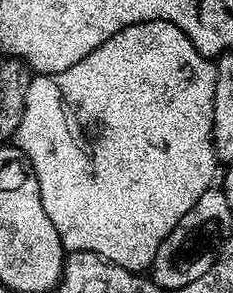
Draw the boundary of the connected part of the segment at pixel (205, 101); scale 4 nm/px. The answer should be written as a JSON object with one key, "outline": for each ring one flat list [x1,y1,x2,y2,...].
{"outline":[[145,21,144,23,136,23,135,25,124,27,116,35,112,35,112,39,108,39,108,43,96,47,96,51,92,51,92,55,84,55,84,59,80,59,80,63,76,63,76,67,68,67,68,71,60,71,59,73,40,73,31,76,28,95,24,99,24,115,20,119,20,127,16,134,16,144,18,150,30,160,30,166,34,169,34,174,36,175,38,186,40,187,40,199,44,203,44,211,48,215,48,219,52,219,52,227,56,227,56,235,60,235,60,243,62,244,63,249,70,253,95,253,96,255,100,255,104,261,111,261,113,265,119,265,120,267,124,267,128,271,137,274,149,270,156,259,156,251,160,251,160,243,164,243,164,239,168,239,172,227,176,227,176,223,180,223,180,219,184,219,186,210,194,206,194,201,200,199,200,195,204,191,208,191,215,184,214,92,216,91,217,78,217,72,212,71,211,58,206,57,200,51,196,51,196,47,194,46,193,41,191,41,190,36,184,31,180,31,180,27,176,27,167,21]]}

